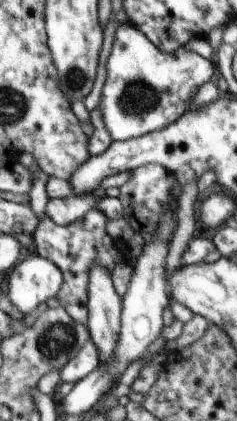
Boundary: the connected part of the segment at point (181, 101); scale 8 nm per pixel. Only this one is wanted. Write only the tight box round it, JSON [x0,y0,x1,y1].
[97,23,213,141]

